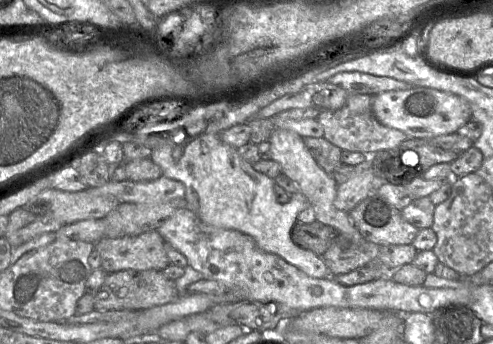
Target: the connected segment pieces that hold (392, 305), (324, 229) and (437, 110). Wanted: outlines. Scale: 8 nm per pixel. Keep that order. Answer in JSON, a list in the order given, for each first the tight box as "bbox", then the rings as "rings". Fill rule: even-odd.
[{"bbox":[157,206,469,315],"rings":[[[179,206],[171,217],[157,228],[165,242],[170,243],[180,251],[188,260],[188,264],[200,272],[204,279],[214,280],[224,284],[230,289],[240,289],[244,292],[244,301],[285,305],[294,311],[307,312],[316,308],[364,308],[391,311],[406,315],[421,312],[432,314],[438,308],[460,304],[469,305],[469,292],[467,288],[427,288],[423,285],[409,286],[393,281],[389,276],[377,278],[373,281],[354,286],[344,286],[333,278],[313,278],[289,264],[281,257],[261,250],[254,239],[237,230],[222,229],[203,222],[193,211],[186,206]]]},{"bbox":[291,221,338,256],"rings":[[[318,221],[310,224],[296,222],[291,231],[295,244],[322,256],[335,240],[338,232],[331,226]]]},{"bbox":[372,87,472,139],"rings":[[[430,87],[379,93],[373,98],[372,111],[381,124],[398,129],[410,138],[421,139],[456,133],[472,117],[472,109],[466,99]]]}]

